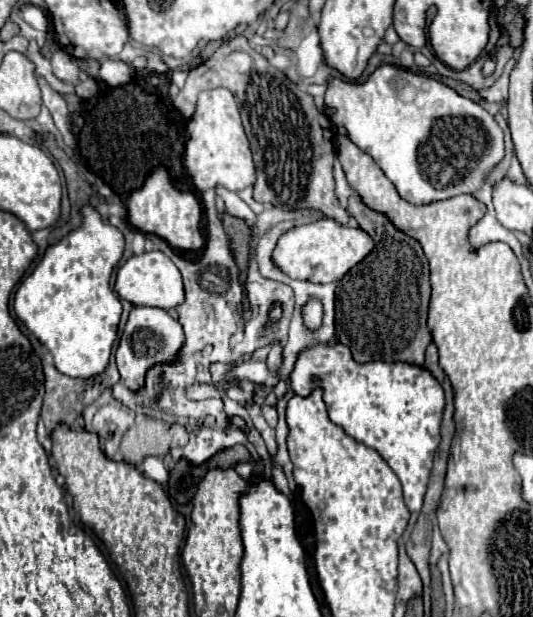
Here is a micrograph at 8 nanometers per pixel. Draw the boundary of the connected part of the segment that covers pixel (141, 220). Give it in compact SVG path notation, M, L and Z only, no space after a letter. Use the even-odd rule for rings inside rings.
M165 167L155 169L151 177L145 181L145 185L139 191L131 193L125 205L127 205L129 221L135 229L145 233L161 233L159 237L163 237L171 247L177 247L177 249L199 249L203 245L203 237L199 231L201 203L195 193L179 191ZM147 193L153 193L149 195L151 201L147 201Z

